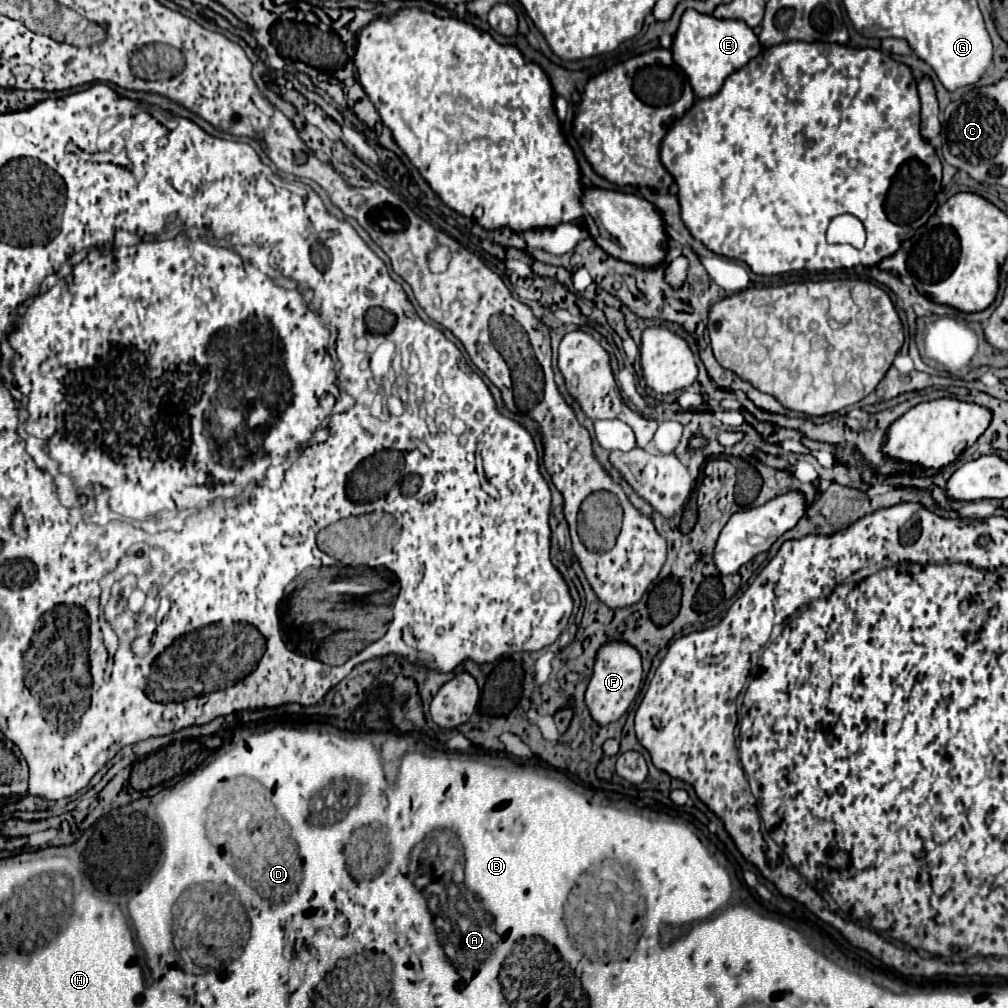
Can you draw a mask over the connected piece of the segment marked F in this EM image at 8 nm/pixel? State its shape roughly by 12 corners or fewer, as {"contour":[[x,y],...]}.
{"contour":[[627,642],[599,648],[585,704],[599,726],[619,720],[641,688]]}

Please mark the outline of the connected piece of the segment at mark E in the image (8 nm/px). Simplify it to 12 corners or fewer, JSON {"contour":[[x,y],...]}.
{"contour":[[685,10],[675,62],[697,98],[759,52],[741,20]]}

